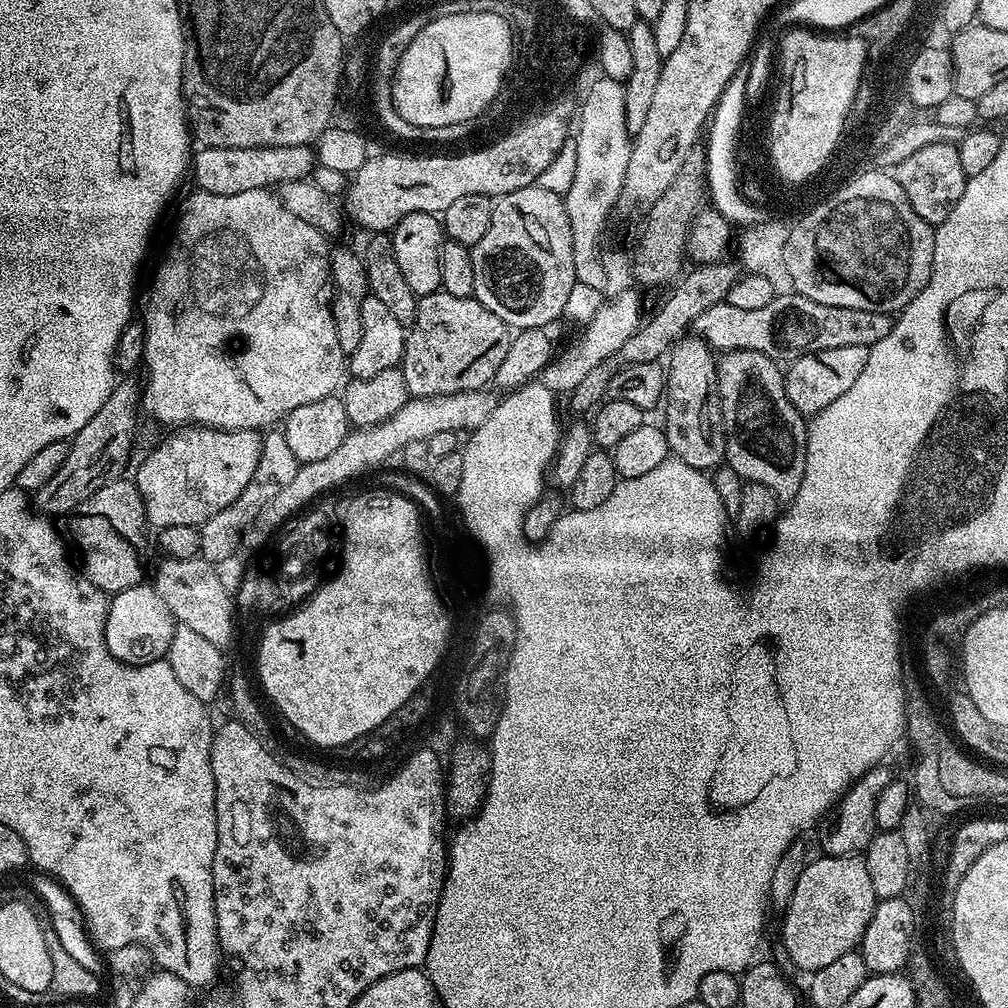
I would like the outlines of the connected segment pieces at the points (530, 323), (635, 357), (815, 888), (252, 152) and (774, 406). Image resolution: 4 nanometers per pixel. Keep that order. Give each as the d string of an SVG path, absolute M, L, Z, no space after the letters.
M537 186L514 190L499 197L491 205L489 229L482 240L471 247L474 262L474 290L472 296L486 310L498 314L509 329L547 329L564 316L566 300L576 283L574 274L574 246L570 242L570 218L566 218L563 195L551 193Z
M728 263L703 264L695 267L694 272L690 274L688 272L671 289L673 292L669 294L664 305L653 314L649 321L647 319L641 323L637 331L614 354L610 354L608 358L599 362L598 366L591 368L586 378L583 378L582 382L578 383L577 388L572 390L567 397L569 406L576 412L589 411L588 413L591 413L605 399L608 383L614 378L614 374L620 372L621 368L631 364L654 364L661 358L667 357L671 353L672 345L691 329L698 314L702 314L702 310L710 310L710 306L727 301L730 286L734 286L734 282L738 278L737 265Z
M823 854L809 859L802 870L802 878L798 878L798 886L794 886L794 894L788 907L783 909L784 916L784 948L788 956L805 974L822 970L822 966L830 966L842 954L853 951L860 939L866 934L866 926L870 926L870 918L877 906L874 885L870 883L870 874L866 870L863 859L854 856L825 856Z
M309 145L302 146L270 146L269 148L205 148L201 147L191 157L190 176L196 179L195 187L210 194L242 194L242 190L258 190L259 188L275 189L282 182L307 180L312 175L318 161L315 151Z
M734 350L719 357L716 366L716 381L720 391L720 409L724 419L727 467L737 472L744 482L770 486L777 498L790 502L796 497L802 484L808 453L808 430L805 417L800 415L790 402L784 385L785 373L766 354L758 350Z

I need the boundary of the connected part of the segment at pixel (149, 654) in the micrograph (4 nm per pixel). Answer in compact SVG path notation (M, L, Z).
M151 583L130 586L130 590L122 590L111 597L104 627L106 646L110 654L114 654L114 658L123 664L149 664L163 660L167 657L176 625L170 606Z

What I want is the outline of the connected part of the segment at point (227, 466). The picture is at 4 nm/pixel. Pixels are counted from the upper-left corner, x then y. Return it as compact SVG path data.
M184 426L168 436L136 468L134 483L144 503L149 525L159 530L166 526L205 524L218 510L226 510L246 482L254 478L262 436L257 429L230 430Z

